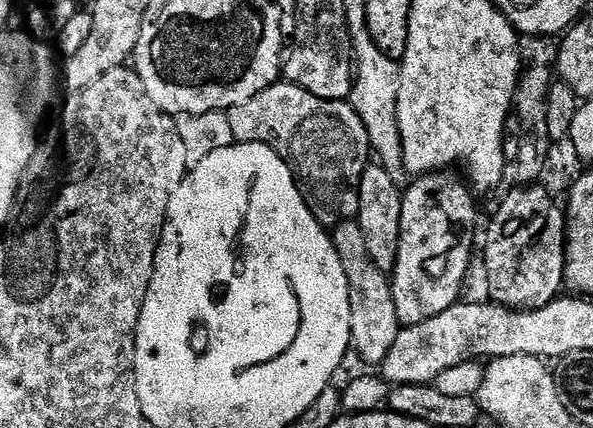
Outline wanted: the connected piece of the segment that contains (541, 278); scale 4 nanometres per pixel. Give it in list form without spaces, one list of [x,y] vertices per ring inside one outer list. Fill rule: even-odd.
[[[518,187],[502,201],[486,233],[489,300],[509,309],[539,309],[557,301],[566,279],[568,222],[563,206],[543,187]]]

